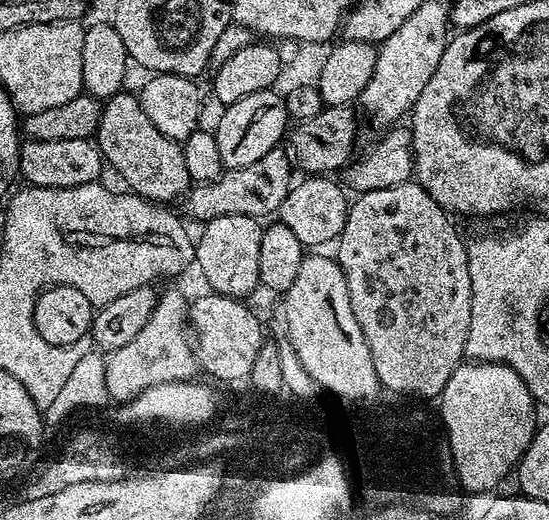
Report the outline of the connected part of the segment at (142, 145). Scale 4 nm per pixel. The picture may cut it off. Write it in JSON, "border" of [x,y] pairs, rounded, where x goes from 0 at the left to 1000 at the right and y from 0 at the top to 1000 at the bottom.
{"border":[[[220,175],[188,196],[171,269],[200,325],[204,317],[206,329],[233,354],[228,358],[268,387],[313,390],[306,387],[333,381],[352,354],[346,329],[339,329],[333,277],[295,260],[273,237],[246,177]]]}

